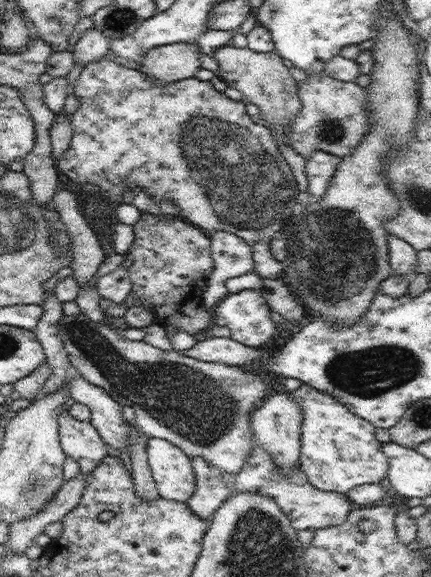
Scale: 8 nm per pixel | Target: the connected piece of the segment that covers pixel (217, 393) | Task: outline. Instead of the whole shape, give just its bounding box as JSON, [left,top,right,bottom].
[58,313,270,474]

